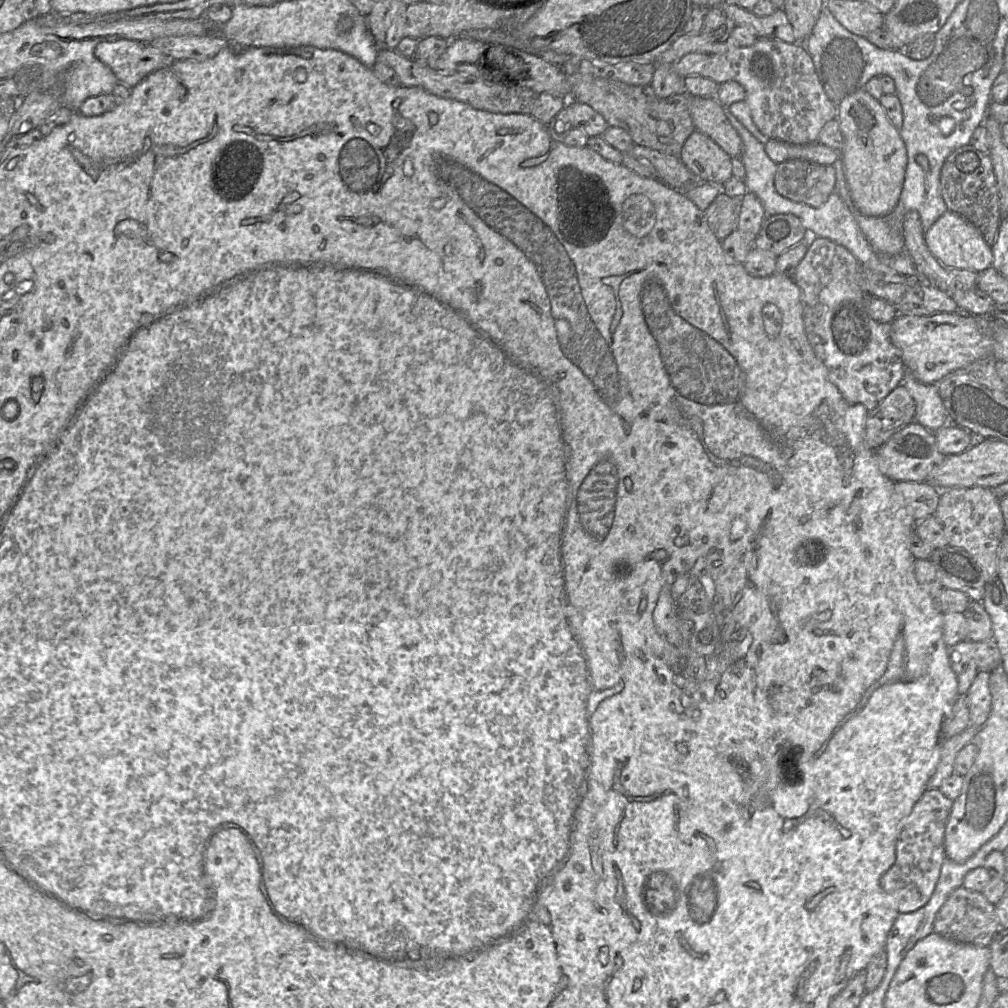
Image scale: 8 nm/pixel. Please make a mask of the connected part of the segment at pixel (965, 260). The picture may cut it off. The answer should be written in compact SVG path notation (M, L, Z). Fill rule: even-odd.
M946 211L924 232L925 243L932 255L948 269L982 272L992 266L993 253L980 231L962 216Z

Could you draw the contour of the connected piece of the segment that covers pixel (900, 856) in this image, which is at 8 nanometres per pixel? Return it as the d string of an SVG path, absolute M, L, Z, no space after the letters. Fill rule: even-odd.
M939 788L926 789L910 814L899 824L894 864L881 876L880 884L899 913L923 907L931 898L946 857L944 834L953 801Z

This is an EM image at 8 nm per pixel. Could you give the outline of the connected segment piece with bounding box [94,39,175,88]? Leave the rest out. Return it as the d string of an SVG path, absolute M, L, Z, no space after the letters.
M136 40L101 42L95 56L116 75L118 82L135 87L151 73L171 66L175 60L149 43Z

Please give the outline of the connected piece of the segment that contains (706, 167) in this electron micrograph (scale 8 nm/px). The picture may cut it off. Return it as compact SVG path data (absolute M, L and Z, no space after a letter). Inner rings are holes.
M694 130L685 141L680 160L702 183L722 186L732 175L732 158L711 138Z

